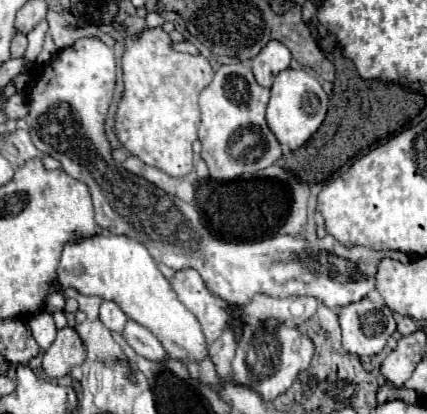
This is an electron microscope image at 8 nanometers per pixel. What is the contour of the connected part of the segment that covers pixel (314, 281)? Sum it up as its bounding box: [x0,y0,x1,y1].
[25,39,407,309]

